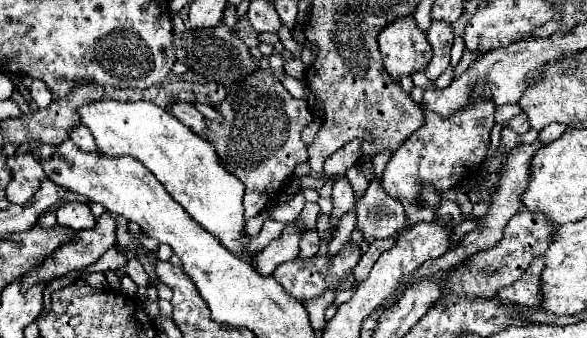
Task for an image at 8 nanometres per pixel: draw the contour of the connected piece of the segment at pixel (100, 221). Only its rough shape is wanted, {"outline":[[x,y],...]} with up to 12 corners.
{"outline":[[96,217],[94,229],[62,245],[40,269],[28,271],[24,289],[92,265],[114,247],[116,221]]}

